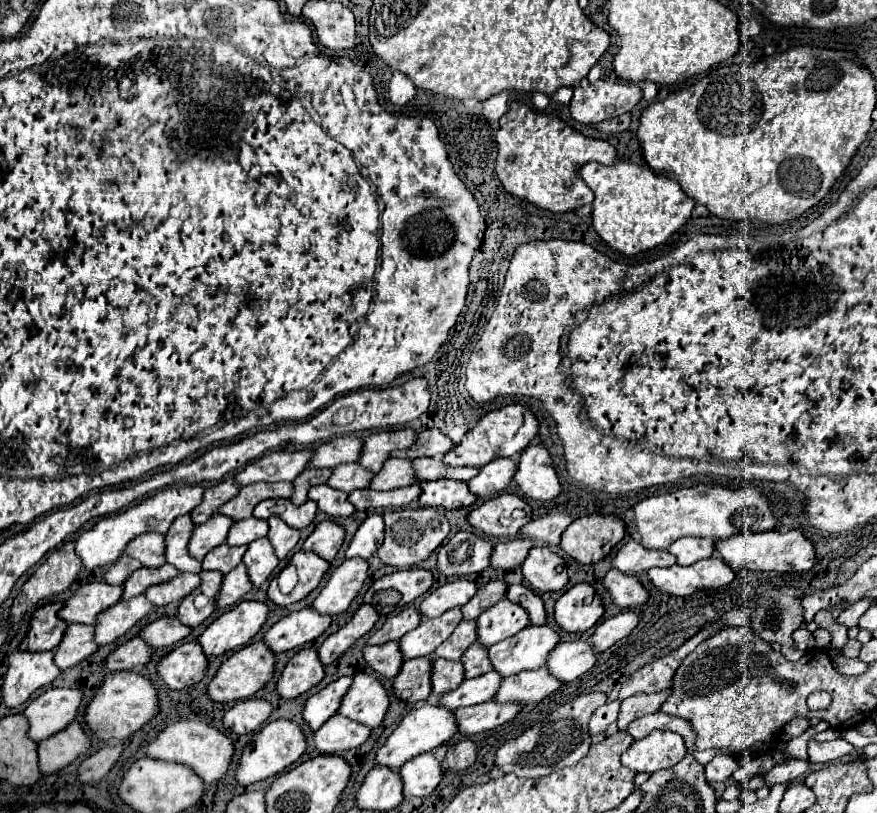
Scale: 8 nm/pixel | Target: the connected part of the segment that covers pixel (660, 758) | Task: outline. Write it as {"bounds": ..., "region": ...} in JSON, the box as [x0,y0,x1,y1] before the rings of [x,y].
{"bounds":[621,730,687,774],"region":[[[653,730],[647,738],[635,740],[623,754],[621,762],[633,772],[653,774],[675,766],[687,754],[685,742],[675,732]]]}

